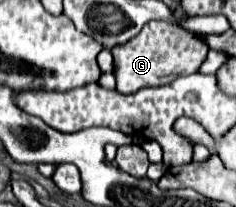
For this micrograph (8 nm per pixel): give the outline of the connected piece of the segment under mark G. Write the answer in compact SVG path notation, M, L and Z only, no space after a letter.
M149 21L137 37L133 37L129 43L115 47L111 51L115 59L113 75L117 79L117 91L135 93L141 87L167 85L181 75L191 75L199 69L207 51L209 47L201 39L197 39L195 33L185 31L179 25L171 25L163 21Z

